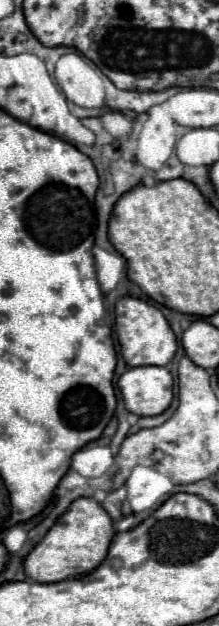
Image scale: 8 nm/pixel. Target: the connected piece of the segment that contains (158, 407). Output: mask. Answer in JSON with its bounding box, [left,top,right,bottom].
[118,366,172,416]

